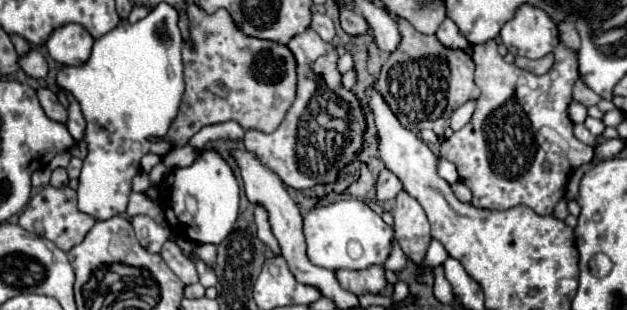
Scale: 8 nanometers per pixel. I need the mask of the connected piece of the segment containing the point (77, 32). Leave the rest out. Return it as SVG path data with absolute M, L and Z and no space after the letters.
M63 25L47 41L49 55L63 65L77 67L83 65L93 47L93 37L81 25Z

